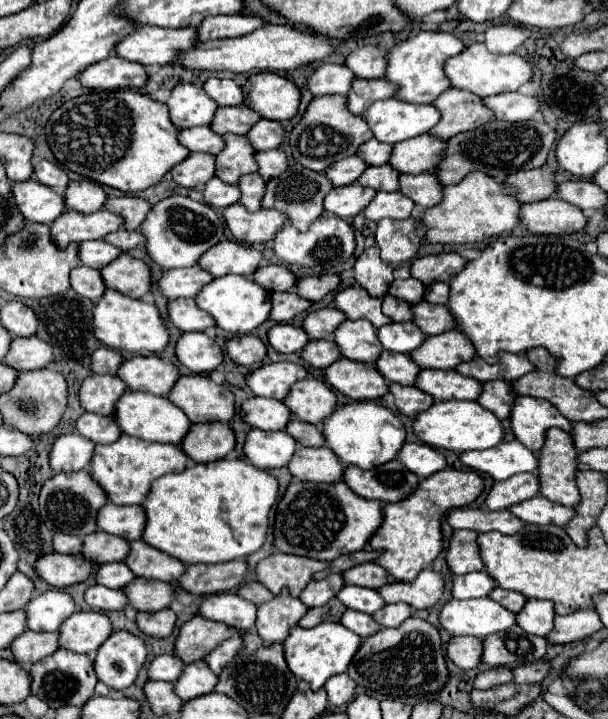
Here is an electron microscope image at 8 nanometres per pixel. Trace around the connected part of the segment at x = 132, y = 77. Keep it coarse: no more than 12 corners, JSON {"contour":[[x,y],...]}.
{"contour":[[110,55],[80,73],[90,89],[146,85],[146,67]]}

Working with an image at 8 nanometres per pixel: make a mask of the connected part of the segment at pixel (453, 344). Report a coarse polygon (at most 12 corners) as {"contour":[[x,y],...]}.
{"contour":[[458,329],[426,337],[410,357],[420,369],[454,369],[474,357]]}

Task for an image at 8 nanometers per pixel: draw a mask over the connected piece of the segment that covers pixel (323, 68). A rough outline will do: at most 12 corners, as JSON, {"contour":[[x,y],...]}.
{"contour":[[324,63],[308,77],[312,95],[346,95],[354,73]]}

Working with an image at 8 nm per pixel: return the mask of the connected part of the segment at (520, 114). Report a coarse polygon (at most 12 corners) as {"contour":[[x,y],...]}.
{"contour":[[522,93],[482,99],[502,121],[528,121],[538,99]]}

